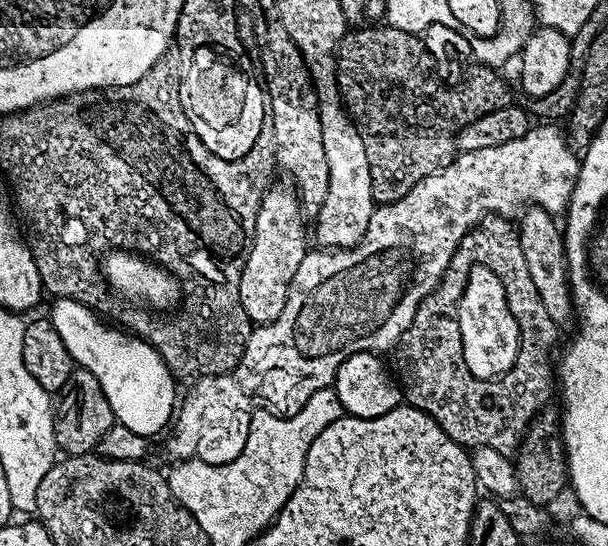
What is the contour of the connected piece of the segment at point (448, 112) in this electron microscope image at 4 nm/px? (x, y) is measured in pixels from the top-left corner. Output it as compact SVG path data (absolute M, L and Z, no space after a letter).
M388 23L376 25L379 25L376 29L356 28L340 41L337 76L344 106L351 107L354 101L359 101L359 106L353 109L353 120L359 129L361 143L365 143L365 155L369 155L373 199L379 205L388 205L409 195L421 179L449 167L457 156L460 131L472 125L481 115L489 115L489 111L512 104L513 97L502 75L491 69L475 69L458 87L442 84L432 68L430 53L420 34L397 30Z

